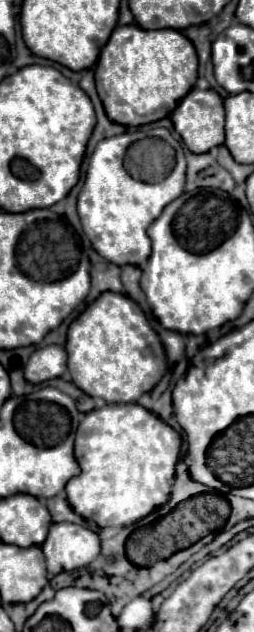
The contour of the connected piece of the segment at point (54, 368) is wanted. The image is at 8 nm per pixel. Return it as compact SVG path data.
M47 345L37 349L25 367L25 379L29 383L43 383L55 377L61 377L67 369L67 353L59 345Z

